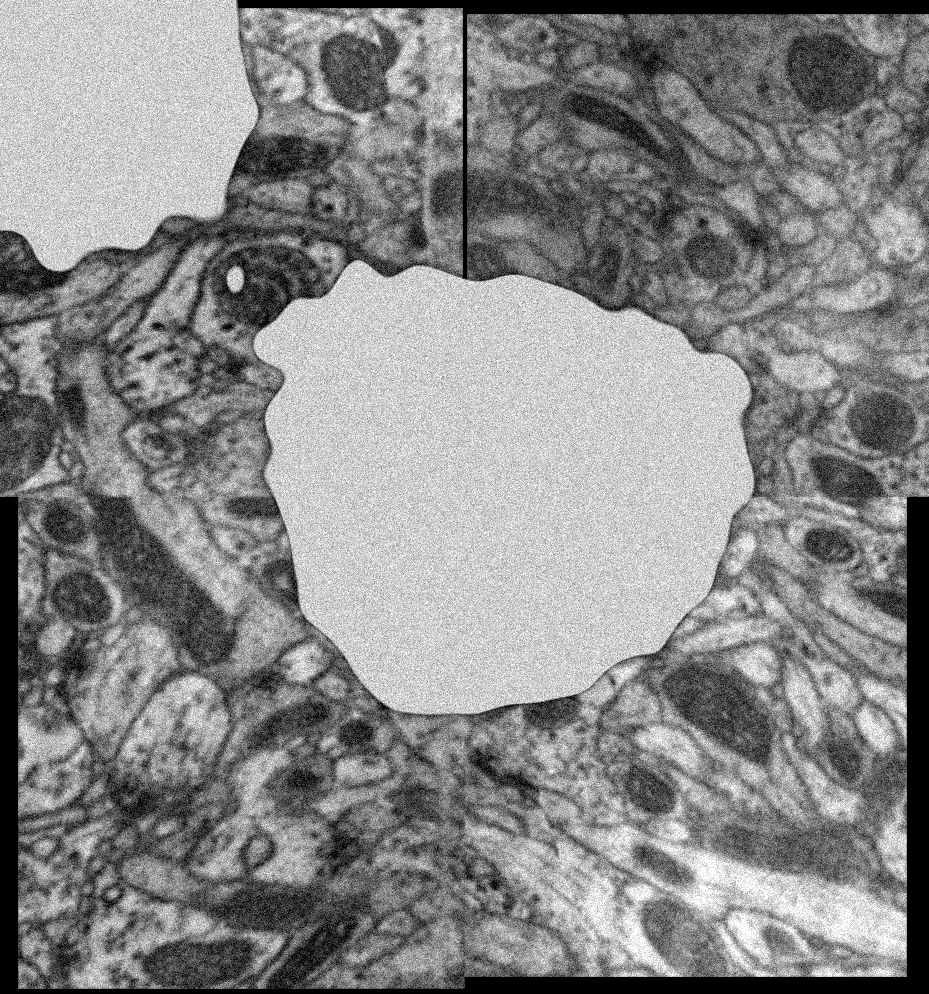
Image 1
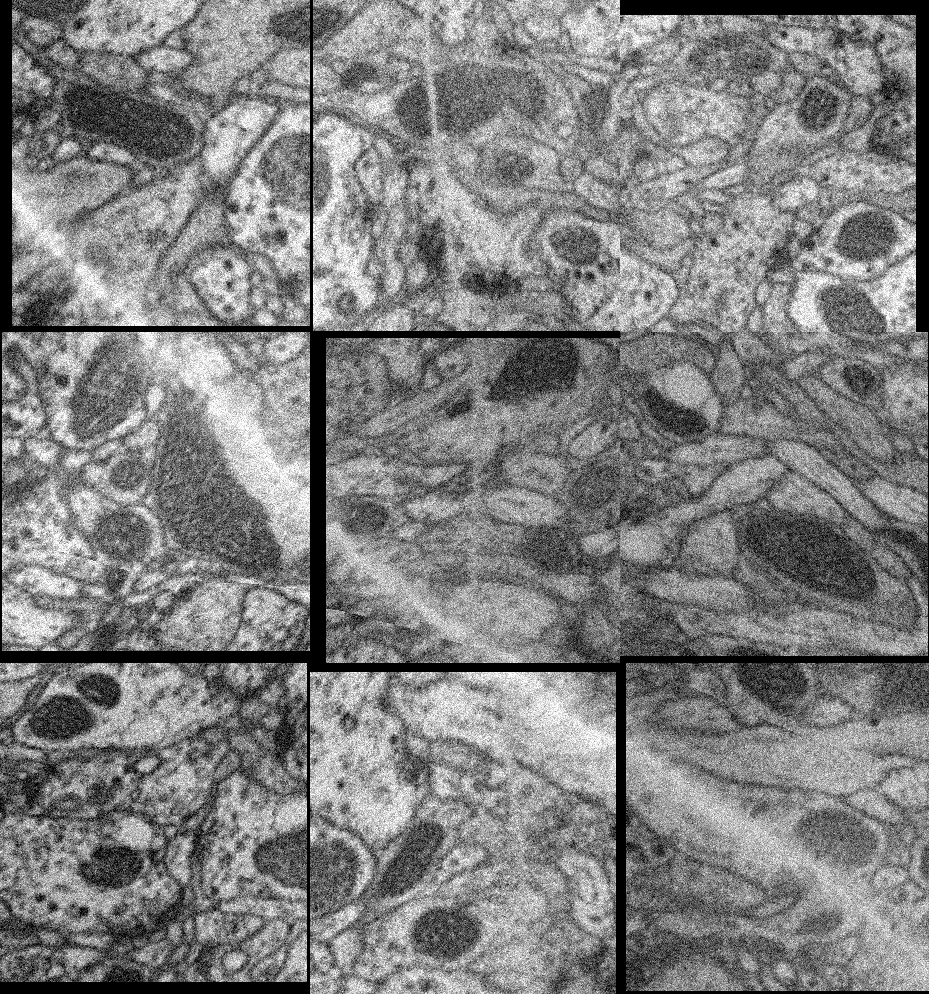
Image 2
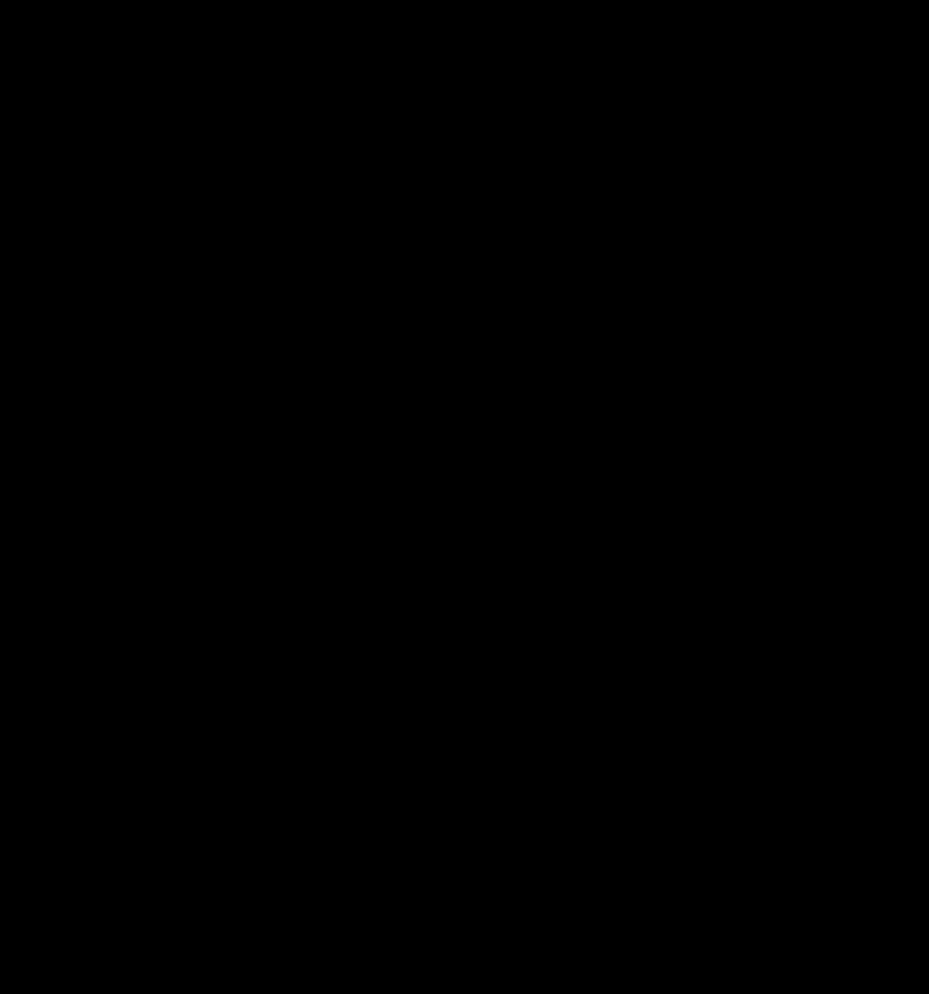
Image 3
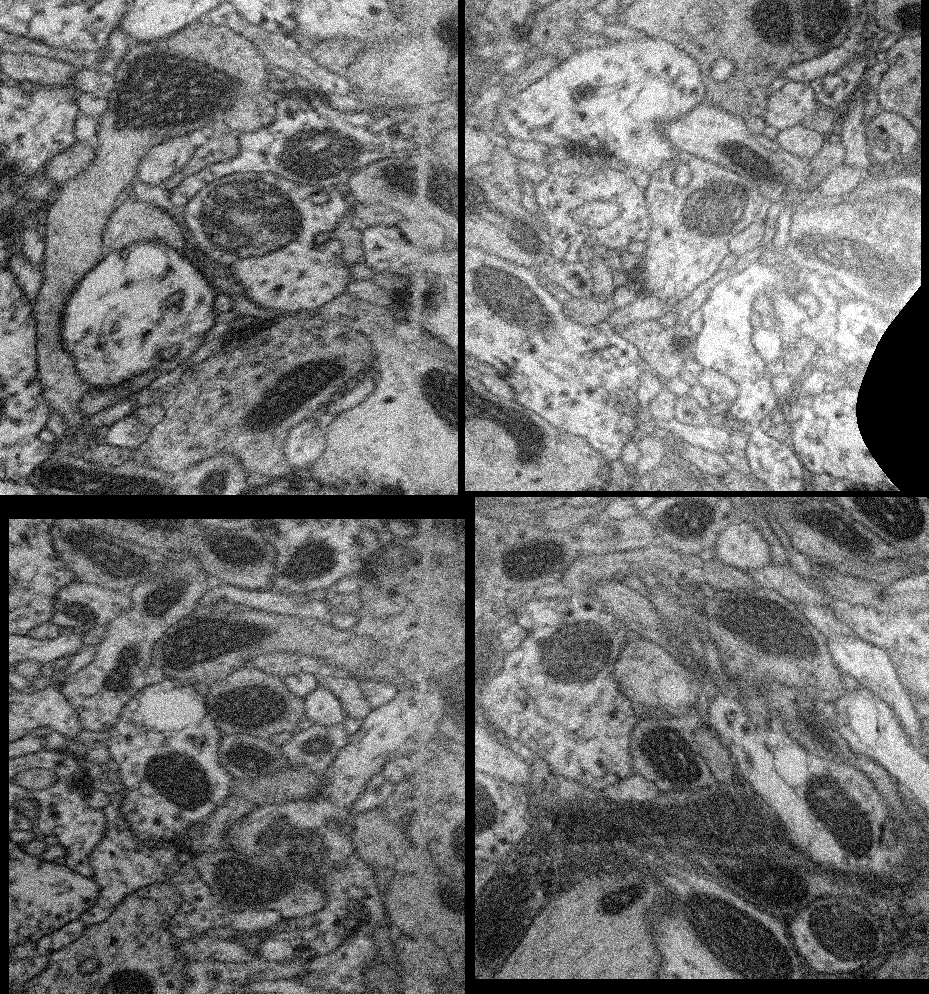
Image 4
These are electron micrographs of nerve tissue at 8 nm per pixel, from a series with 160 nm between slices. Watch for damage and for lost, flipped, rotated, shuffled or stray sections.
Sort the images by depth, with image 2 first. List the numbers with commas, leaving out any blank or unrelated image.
2, 1, 4

